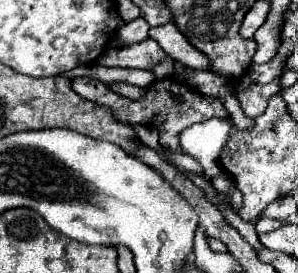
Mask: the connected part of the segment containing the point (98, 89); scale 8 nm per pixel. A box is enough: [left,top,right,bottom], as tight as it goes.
[71,77,231,153]

